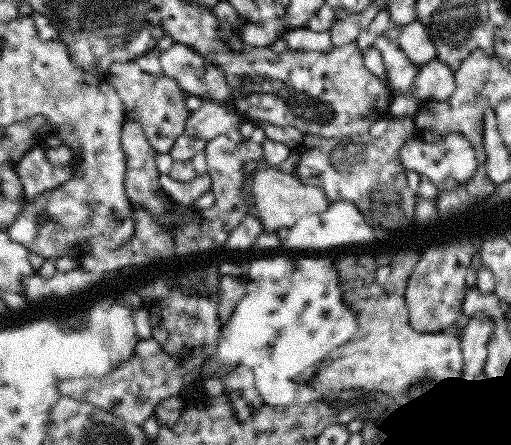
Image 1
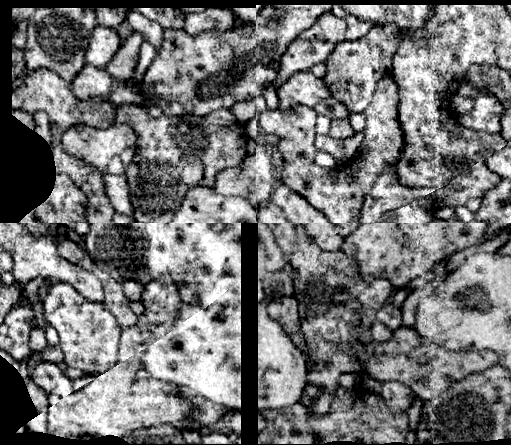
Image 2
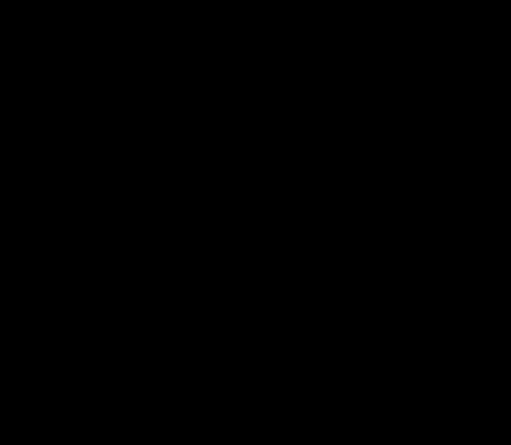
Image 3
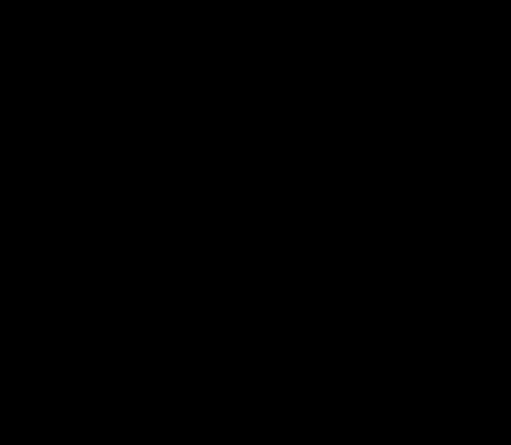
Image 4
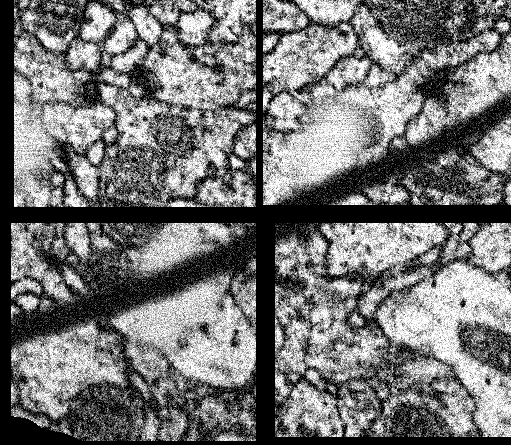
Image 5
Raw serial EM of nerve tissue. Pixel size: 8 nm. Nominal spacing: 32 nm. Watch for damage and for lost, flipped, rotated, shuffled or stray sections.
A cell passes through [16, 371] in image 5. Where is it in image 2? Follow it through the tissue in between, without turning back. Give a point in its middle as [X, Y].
[86, 425]

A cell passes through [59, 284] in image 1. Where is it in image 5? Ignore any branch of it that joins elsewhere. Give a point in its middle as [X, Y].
[365, 240]

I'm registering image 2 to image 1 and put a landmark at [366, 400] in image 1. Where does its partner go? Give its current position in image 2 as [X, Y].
[149, 439]

